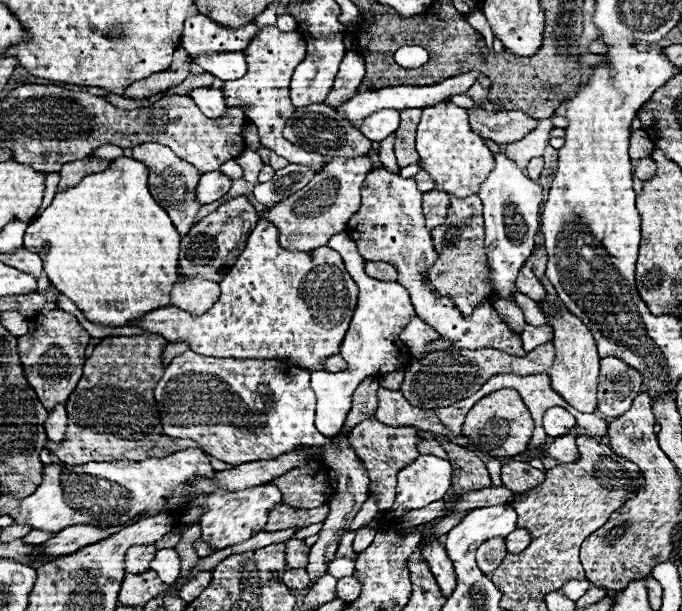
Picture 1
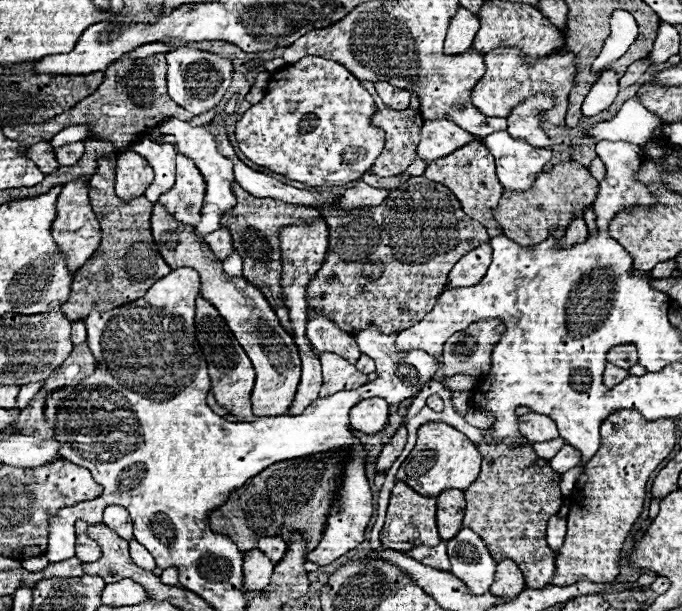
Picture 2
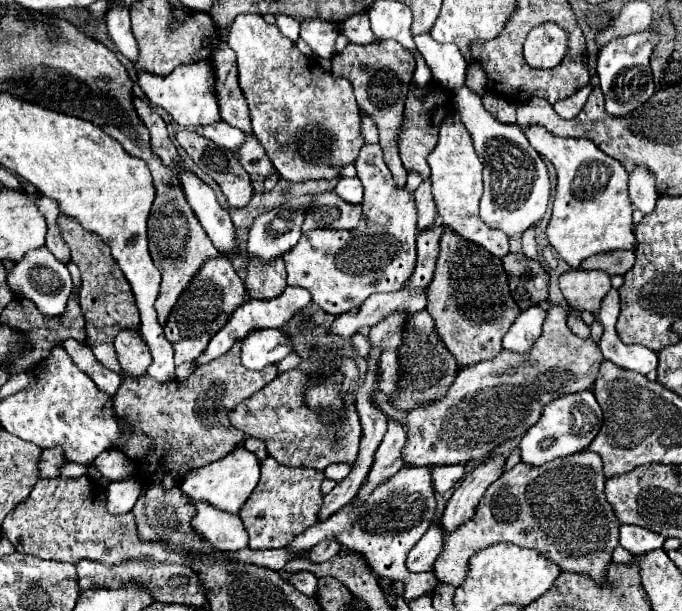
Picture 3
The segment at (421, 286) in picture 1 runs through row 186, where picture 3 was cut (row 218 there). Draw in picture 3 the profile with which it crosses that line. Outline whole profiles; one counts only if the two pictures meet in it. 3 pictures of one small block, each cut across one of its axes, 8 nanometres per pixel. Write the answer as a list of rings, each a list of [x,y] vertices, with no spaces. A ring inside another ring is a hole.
[[[366,144],[358,160],[354,162],[358,170],[358,178],[364,184],[364,200],[362,200],[362,220],[360,226],[352,232],[348,230],[312,230],[304,232],[298,240],[296,248],[284,256],[286,272],[288,272],[288,286],[300,286],[306,288],[312,294],[312,302],[318,304],[328,314],[344,314],[352,308],[360,308],[362,302],[374,294],[374,292],[396,292],[406,286],[410,276],[414,274],[416,266],[416,234],[418,234],[418,222],[416,222],[416,202],[414,194],[406,188],[398,188],[384,158],[380,144]]]

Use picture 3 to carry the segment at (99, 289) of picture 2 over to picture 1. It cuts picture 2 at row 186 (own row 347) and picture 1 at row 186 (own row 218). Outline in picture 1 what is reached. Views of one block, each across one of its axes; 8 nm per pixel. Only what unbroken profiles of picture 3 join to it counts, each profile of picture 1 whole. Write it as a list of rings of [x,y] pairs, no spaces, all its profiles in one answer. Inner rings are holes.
[[[86,158],[86,160],[76,160],[76,162],[64,164],[60,170],[60,184],[58,184],[56,192],[66,190],[66,186],[76,186],[76,182],[80,182],[80,178],[84,178],[84,174],[92,174],[96,170],[106,170],[110,164],[112,164],[112,160],[106,160],[106,158]]]

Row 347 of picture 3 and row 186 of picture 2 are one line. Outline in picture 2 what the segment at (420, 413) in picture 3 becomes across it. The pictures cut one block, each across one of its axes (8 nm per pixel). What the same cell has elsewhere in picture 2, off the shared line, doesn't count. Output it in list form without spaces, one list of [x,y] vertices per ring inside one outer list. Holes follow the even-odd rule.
[[[580,162],[556,164],[550,172],[540,172],[534,186],[528,192],[504,190],[504,196],[494,210],[494,218],[500,222],[502,232],[508,234],[520,246],[532,246],[548,236],[548,230],[556,224],[568,226],[576,212],[584,212],[588,204],[594,202],[598,192],[598,182],[590,176],[588,168]]]

